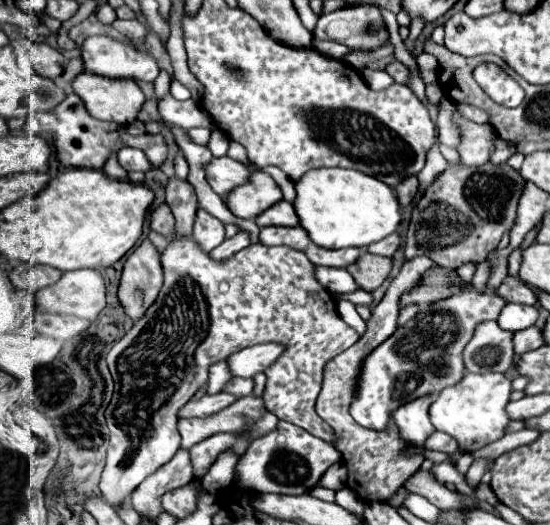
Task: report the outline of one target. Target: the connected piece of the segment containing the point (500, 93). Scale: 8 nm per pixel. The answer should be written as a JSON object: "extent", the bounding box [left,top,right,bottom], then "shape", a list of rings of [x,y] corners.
{"extent":[473,62,525,108],"shape":[[[483,62],[473,70],[475,82],[481,86],[481,90],[497,104],[515,108],[521,104],[525,98],[523,88],[507,74],[503,72],[497,64],[493,62]]]}

